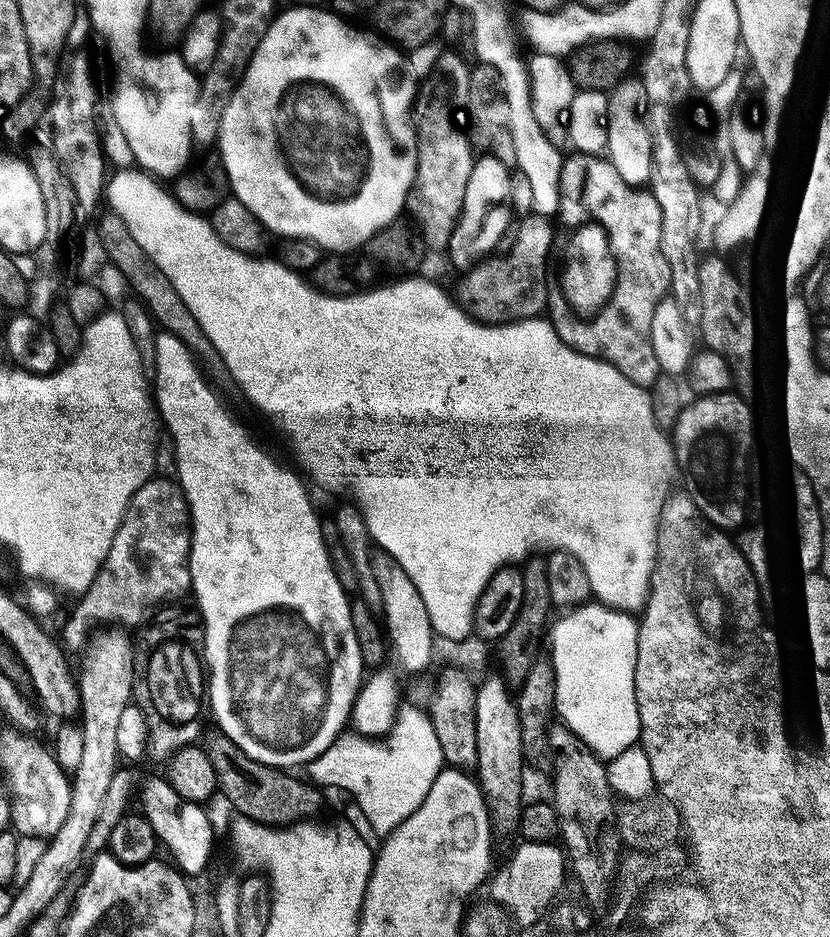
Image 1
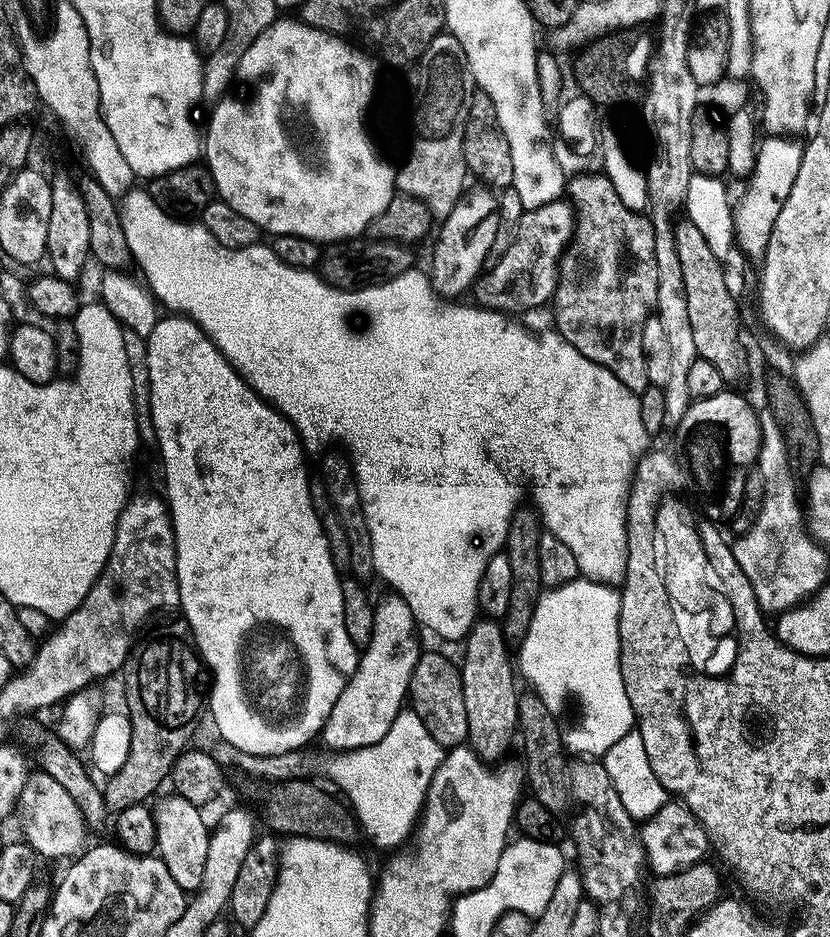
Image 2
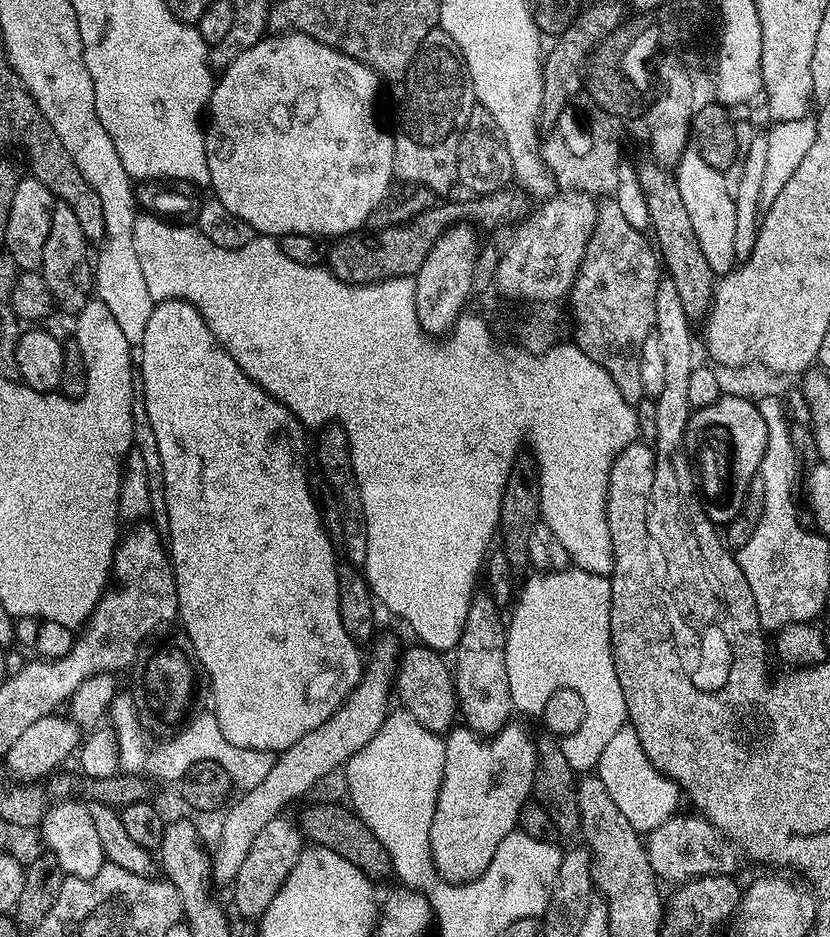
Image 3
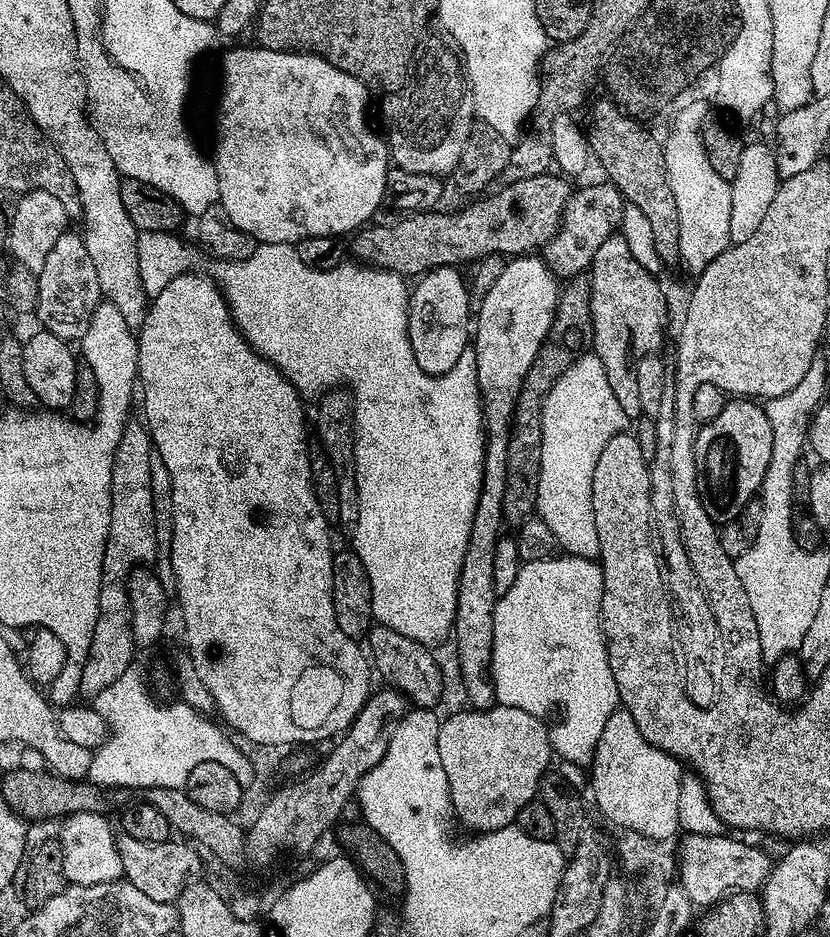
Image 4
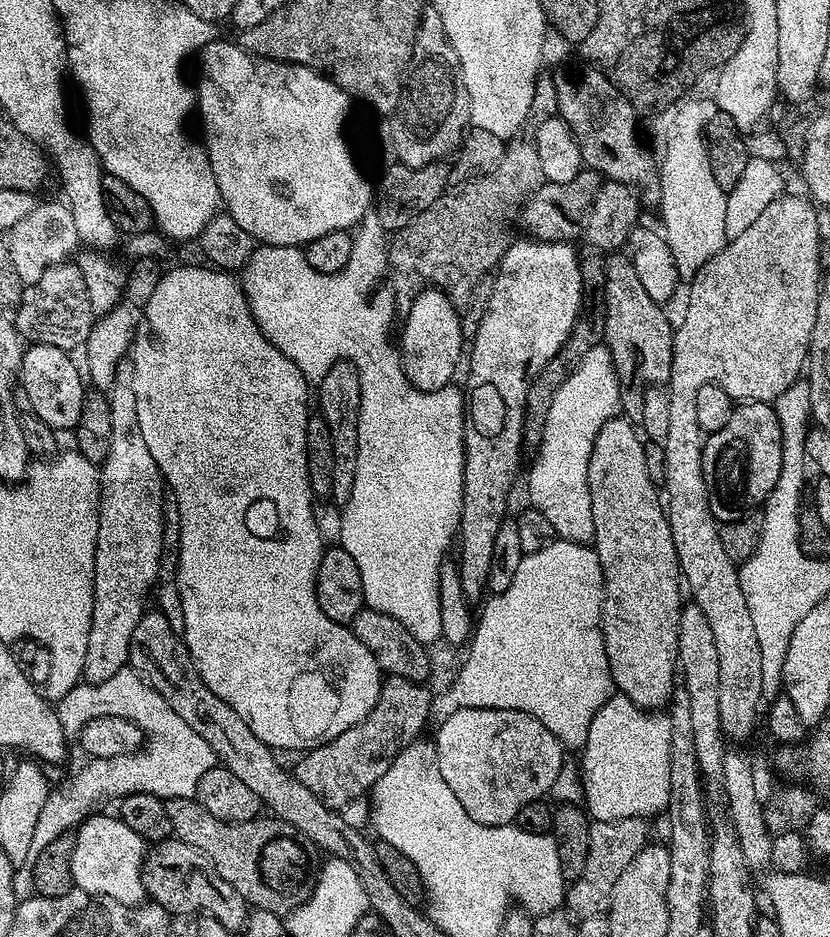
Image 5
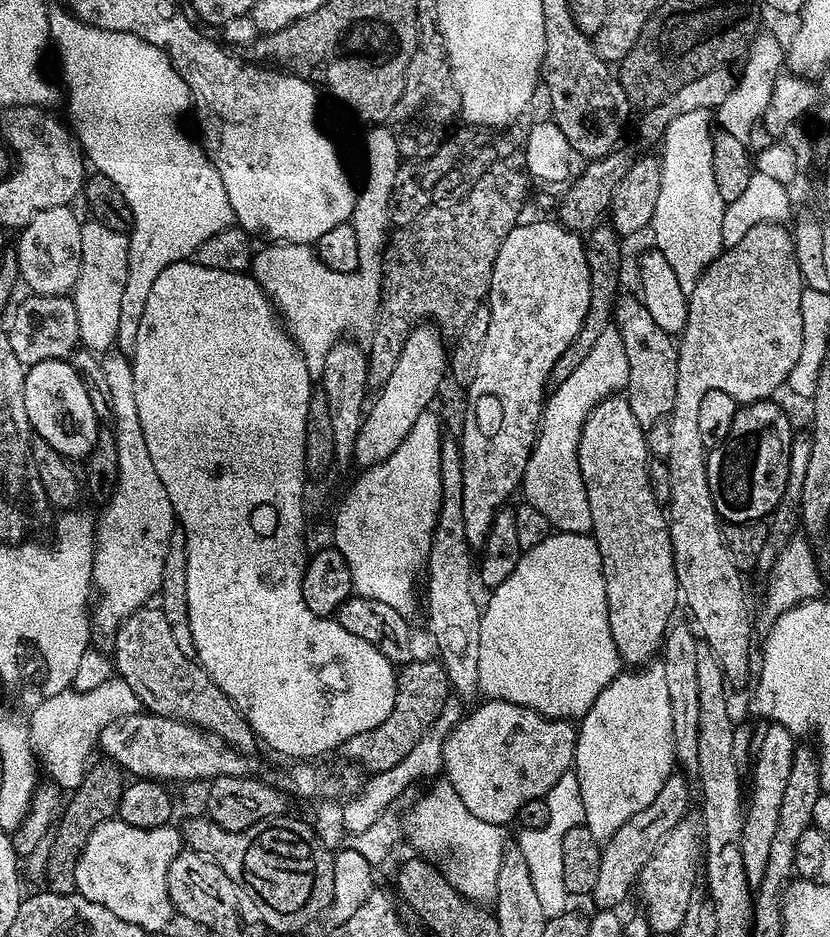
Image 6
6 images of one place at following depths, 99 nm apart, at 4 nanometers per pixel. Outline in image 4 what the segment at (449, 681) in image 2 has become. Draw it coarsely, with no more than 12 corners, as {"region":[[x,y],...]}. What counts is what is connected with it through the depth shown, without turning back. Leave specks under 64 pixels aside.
{"region":[[376,624],[367,651],[409,705],[435,709],[444,692],[433,649]]}

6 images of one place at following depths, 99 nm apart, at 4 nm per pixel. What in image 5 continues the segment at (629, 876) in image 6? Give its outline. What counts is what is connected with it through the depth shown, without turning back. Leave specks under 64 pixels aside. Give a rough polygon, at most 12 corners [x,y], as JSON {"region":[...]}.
{"region":[[644,816],[592,820],[566,908],[607,913],[622,870],[649,843]]}

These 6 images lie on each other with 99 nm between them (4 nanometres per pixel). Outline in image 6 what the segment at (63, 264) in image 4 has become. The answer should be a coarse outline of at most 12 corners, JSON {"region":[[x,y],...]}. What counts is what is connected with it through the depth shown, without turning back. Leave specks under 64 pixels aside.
{"region":[[71,295],[27,297],[6,328],[31,366],[80,344]]}

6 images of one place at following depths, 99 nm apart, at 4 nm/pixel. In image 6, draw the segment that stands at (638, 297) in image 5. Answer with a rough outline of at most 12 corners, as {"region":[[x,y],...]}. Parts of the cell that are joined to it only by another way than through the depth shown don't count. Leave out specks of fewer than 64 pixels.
{"region":[[635,295],[614,305],[630,411],[644,429],[671,417],[678,344]]}

